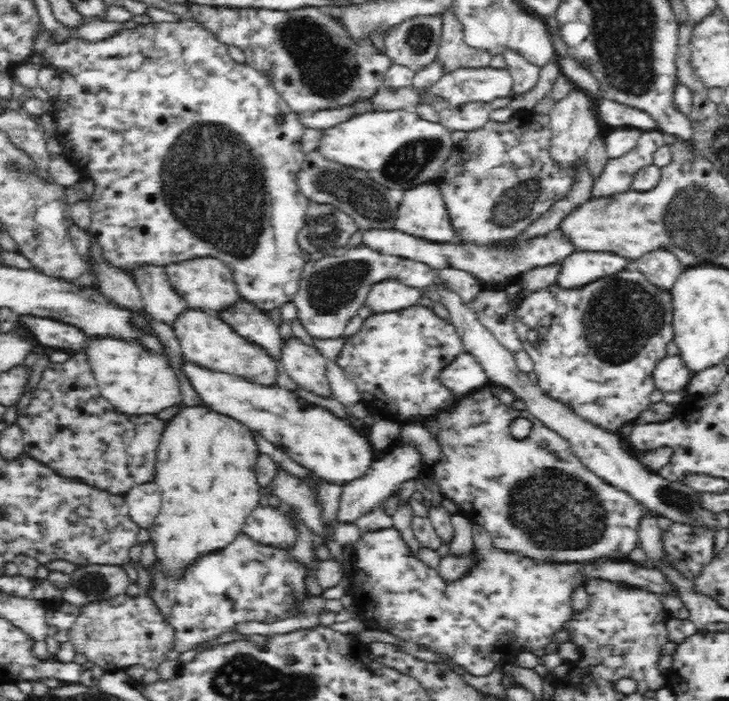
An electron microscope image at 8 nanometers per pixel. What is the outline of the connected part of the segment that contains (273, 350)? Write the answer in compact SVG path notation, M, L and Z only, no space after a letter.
M244 300L237 302L230 311L217 314L222 320L233 325L233 329L246 340L262 347L272 359L279 362L284 352L285 342L268 314L250 306Z

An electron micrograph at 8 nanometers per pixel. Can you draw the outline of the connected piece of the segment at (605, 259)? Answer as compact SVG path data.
M576 251L560 263L554 285L564 291L584 287L614 272L620 272L629 263L610 252Z

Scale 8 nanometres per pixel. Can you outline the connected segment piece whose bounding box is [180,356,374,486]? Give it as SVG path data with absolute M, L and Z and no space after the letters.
M184 356L180 370L186 374L190 386L207 406L242 421L248 428L262 434L268 442L283 450L294 462L314 473L321 482L342 486L365 476L374 463L374 448L366 436L362 436L356 428L352 428L346 419L339 418L324 406L307 402L288 388L276 384L258 384L257 381L249 380L248 377L237 373L206 368L197 361L186 360Z

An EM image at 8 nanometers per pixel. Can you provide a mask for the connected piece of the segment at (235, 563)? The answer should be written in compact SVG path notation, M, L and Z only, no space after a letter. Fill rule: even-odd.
M242 530L234 536L230 544L194 558L192 563L186 564L178 572L171 572L169 565L161 557L157 557L148 568L152 588L145 595L158 607L164 623L172 627L172 650L182 653L196 648L202 642L231 632L232 624L240 620L274 622L292 616L306 595L304 579L307 573L303 564L289 559L287 551L259 543Z

